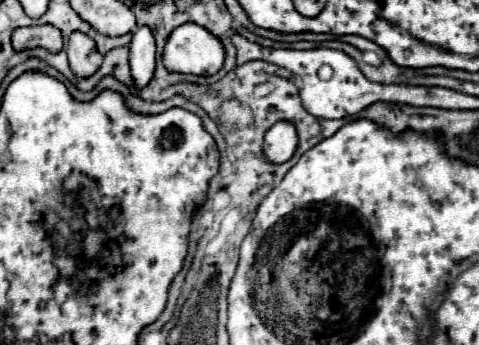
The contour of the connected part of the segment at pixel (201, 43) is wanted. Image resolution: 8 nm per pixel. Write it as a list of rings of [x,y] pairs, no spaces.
[[[196,23],[176,27],[164,47],[164,65],[168,71],[214,75],[220,71],[224,57],[222,41]]]

